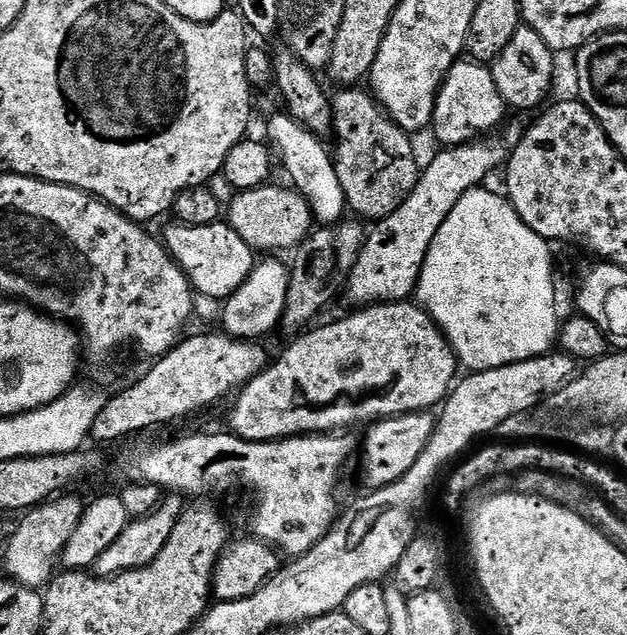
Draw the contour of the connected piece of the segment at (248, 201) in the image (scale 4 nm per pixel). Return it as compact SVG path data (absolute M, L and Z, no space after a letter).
M269 183L254 190L237 192L231 203L227 204L226 221L256 253L272 253L274 249L293 250L306 239L313 228L314 218L308 203L296 189L286 187Z

